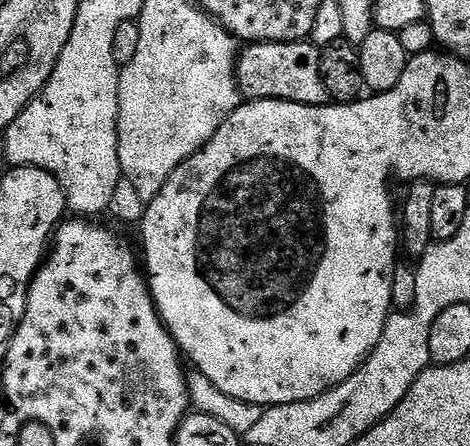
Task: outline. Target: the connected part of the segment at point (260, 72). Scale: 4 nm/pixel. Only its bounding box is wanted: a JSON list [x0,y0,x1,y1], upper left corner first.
[236,40,331,106]

